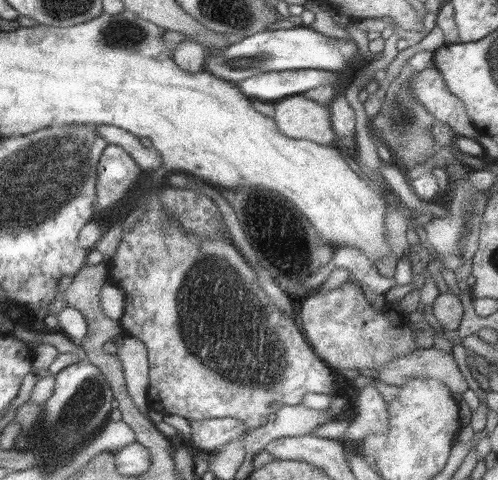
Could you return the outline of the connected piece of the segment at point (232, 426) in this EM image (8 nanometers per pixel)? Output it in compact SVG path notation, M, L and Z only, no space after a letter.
M232 417L188 421L192 444L204 451L217 450L248 430L242 420Z

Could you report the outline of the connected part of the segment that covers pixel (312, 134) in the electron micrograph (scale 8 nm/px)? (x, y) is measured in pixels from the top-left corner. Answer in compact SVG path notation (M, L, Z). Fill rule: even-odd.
M302 95L284 97L274 103L277 128L293 139L306 139L326 145L335 144L331 110Z

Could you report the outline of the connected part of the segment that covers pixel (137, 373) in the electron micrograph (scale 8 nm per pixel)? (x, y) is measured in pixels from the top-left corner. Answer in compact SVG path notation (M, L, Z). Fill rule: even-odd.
M124 334L123 342L119 347L117 355L122 361L124 380L127 382L129 395L133 398L134 404L137 404L140 412L149 418L149 360L146 345L138 338Z

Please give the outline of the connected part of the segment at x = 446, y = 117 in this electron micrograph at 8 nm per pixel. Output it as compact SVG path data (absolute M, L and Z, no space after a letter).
M436 67L418 72L409 85L411 93L435 117L437 123L448 124L456 136L480 139L478 130L468 118L465 104L448 88L443 74Z

